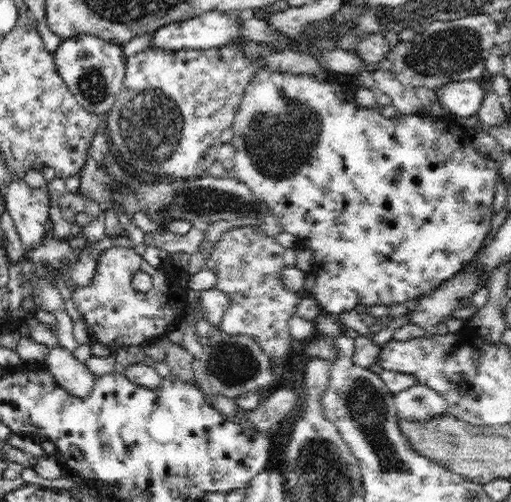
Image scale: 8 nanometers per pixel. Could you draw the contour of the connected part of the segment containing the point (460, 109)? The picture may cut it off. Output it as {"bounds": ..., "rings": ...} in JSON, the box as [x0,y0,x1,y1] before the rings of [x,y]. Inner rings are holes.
{"bounds":[435,80,485,121],"rings":[[[467,80],[466,82],[453,82],[435,90],[440,105],[446,107],[456,115],[458,121],[477,114],[483,99],[485,89],[478,80]]]}

